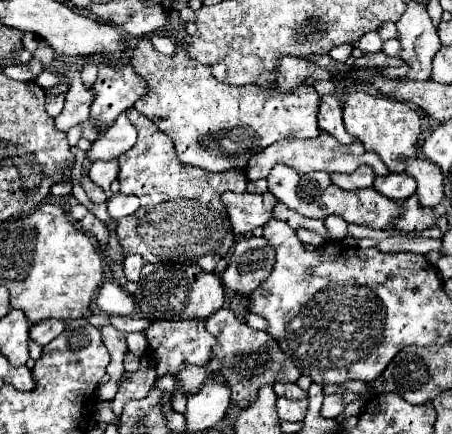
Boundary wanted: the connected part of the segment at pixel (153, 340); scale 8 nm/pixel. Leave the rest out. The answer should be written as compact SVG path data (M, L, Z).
M188 319L188 321L154 321L152 327L148 327L144 331L148 349L146 349L146 357L154 363L156 367L156 381L164 375L172 375L174 377L174 393L182 393L180 389L180 379L178 373L190 365L196 367L204 367L208 365L210 357L212 357L212 347L216 345L216 337L210 335L206 331L206 323L202 319Z

